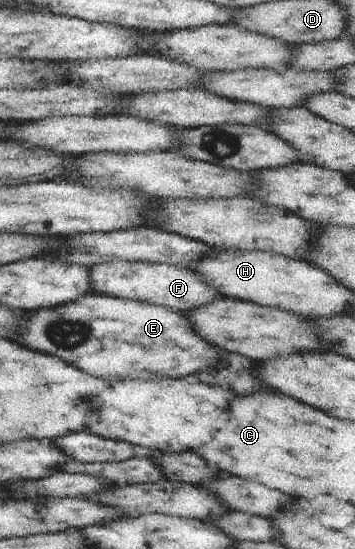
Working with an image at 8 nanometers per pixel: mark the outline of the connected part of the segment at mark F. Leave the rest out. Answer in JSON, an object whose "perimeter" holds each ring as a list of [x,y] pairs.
{"perimeter":[[[111,260],[104,264],[95,264],[90,268],[90,282],[97,294],[147,302],[182,313],[192,311],[195,306],[202,306],[220,297],[218,291],[205,284],[193,270],[153,262]]]}

